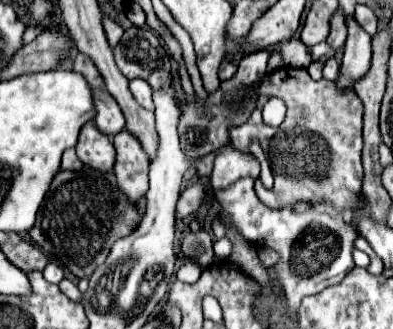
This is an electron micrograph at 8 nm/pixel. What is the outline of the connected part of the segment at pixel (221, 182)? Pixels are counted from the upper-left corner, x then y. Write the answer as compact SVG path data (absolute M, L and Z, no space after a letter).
M223 146L217 152L215 166L213 166L213 172L211 172L211 178L209 178L211 188L215 192L223 190L243 176L249 176L253 180L259 178L259 162L247 152L241 152L233 146L227 146L227 148Z

